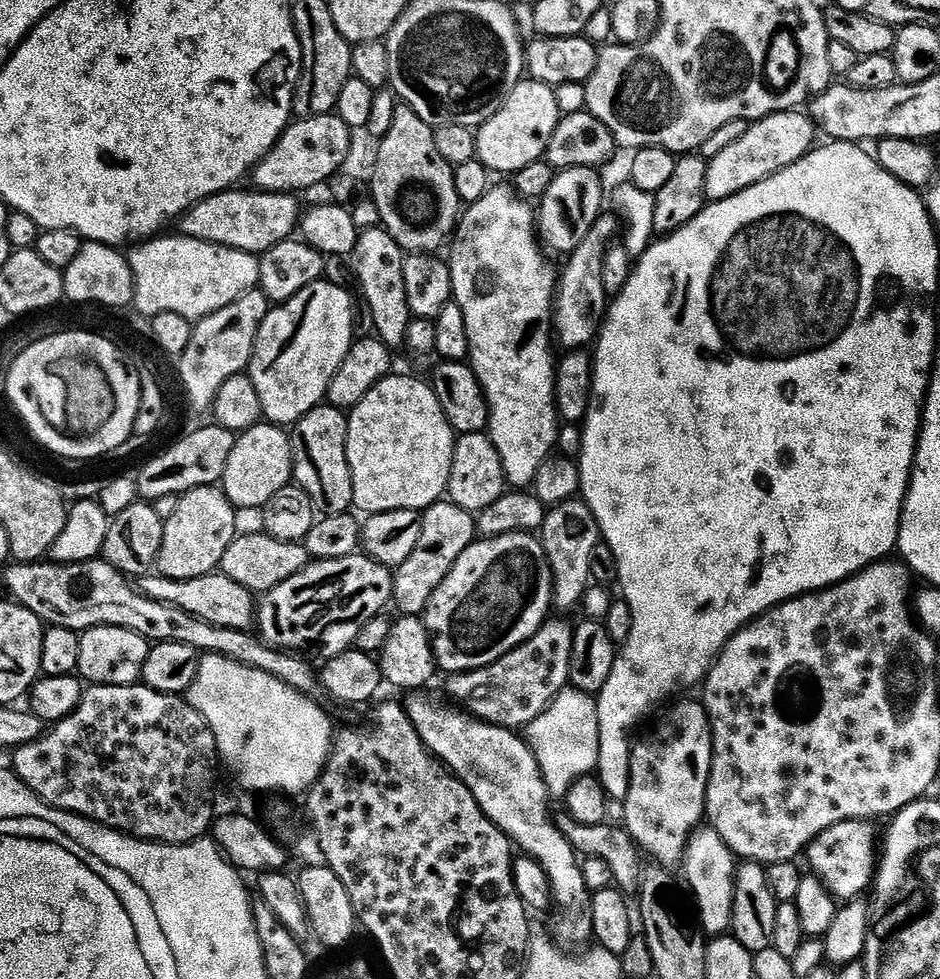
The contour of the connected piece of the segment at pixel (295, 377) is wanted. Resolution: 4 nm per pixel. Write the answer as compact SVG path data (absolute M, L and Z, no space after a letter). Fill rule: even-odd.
M321 278L284 304L275 305L258 330L254 354L246 372L252 377L258 398L262 398L263 419L269 424L295 426L306 413L325 403L330 382L353 346L352 296L346 289L326 281Z

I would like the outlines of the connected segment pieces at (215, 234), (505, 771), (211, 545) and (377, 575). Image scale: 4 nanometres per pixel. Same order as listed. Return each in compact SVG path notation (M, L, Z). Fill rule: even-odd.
M239 187L219 192L187 208L179 217L179 235L194 238L198 242L210 242L234 250L253 254L263 254L278 242L289 239L297 231L302 219L302 207L295 195L290 192L240 192Z
M417 690L402 704L418 738L422 738L425 748L468 787L470 794L474 794L486 818L505 832L513 845L524 851L521 853L525 857L542 866L552 887L552 903L554 912L557 912L550 929L556 943L568 950L591 945L594 940L592 893L582 878L578 853L562 835L553 817L548 817L548 787L527 741L513 729L477 720L475 716L455 707L447 708L424 695L428 694Z
M223 487L195 488L175 501L176 509L167 513L160 549L156 552L155 571L171 580L189 580L213 575L222 562L222 554L238 535L238 509L228 501Z
M357 554L333 560L312 560L286 582L259 597L255 627L264 643L293 654L309 654L325 648L329 657L349 651L360 631L383 610L392 598L393 569Z

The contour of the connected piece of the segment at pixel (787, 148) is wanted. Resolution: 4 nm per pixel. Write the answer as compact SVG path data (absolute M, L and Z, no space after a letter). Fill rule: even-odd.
M807 111L779 112L749 123L738 142L730 142L722 154L708 161L705 197L709 201L725 200L766 178L790 167L811 152L817 143L818 129Z

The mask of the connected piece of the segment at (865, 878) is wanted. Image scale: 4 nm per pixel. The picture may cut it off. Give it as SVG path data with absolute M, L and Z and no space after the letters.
M847 820L830 826L808 845L806 857L811 875L820 879L830 895L840 902L852 902L869 891L878 867L877 825L870 820Z

